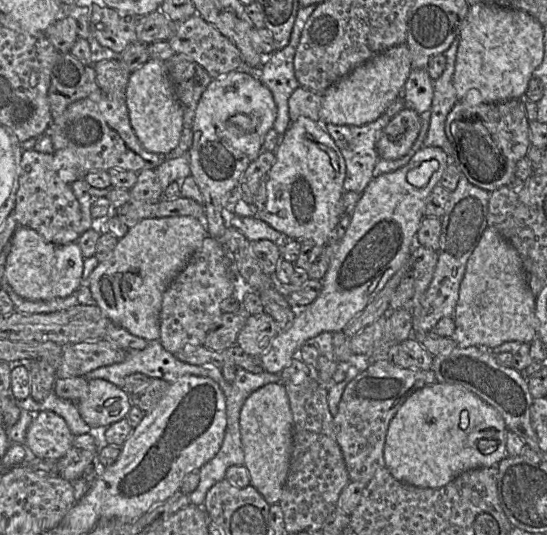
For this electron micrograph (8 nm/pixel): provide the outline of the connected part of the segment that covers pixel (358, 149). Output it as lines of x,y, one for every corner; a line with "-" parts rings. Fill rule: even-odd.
383,114
363,126
331,123
325,125
325,130
333,138
345,160
346,176
343,183
345,192
362,194
373,179
374,167
380,159
376,142
390,120
390,117

